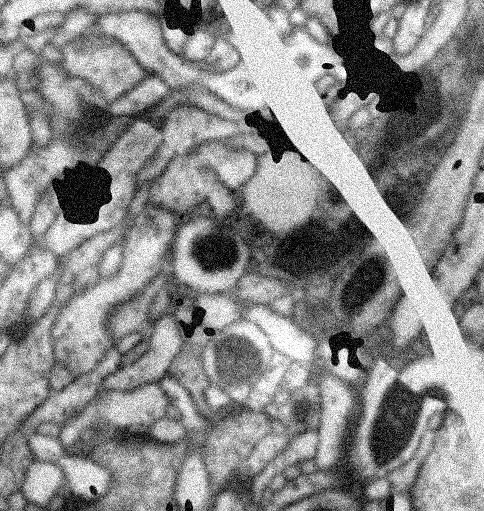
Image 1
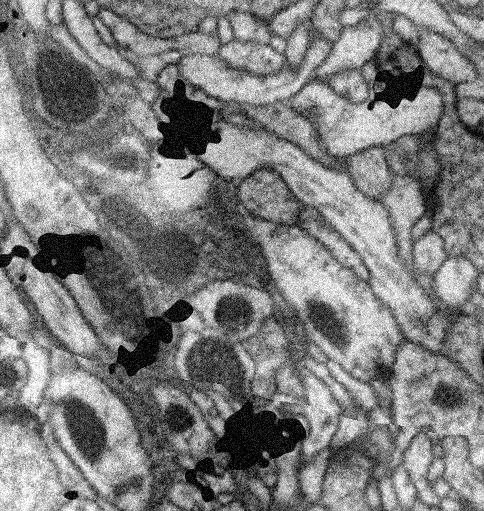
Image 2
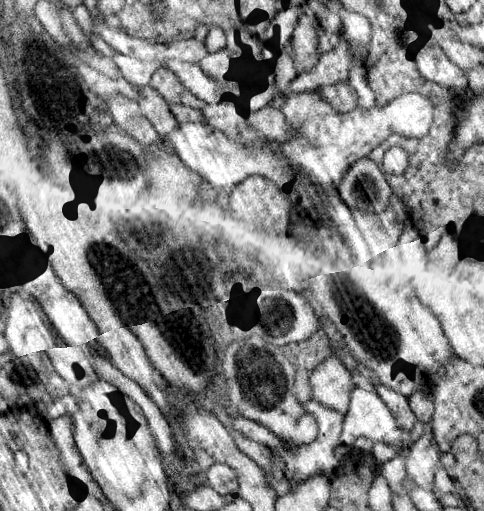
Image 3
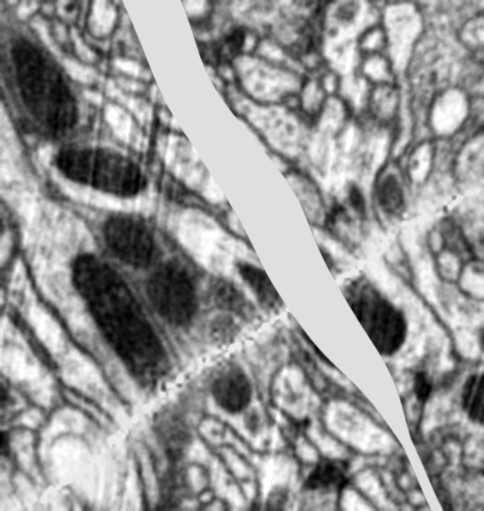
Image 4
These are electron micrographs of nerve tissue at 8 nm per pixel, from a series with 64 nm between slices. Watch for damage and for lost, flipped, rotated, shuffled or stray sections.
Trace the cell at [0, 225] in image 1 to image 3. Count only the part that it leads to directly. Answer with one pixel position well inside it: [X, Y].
[441, 262]

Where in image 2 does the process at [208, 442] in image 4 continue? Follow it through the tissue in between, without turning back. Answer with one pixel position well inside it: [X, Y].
[324, 417]

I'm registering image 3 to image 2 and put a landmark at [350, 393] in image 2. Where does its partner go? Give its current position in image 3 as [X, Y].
[391, 396]

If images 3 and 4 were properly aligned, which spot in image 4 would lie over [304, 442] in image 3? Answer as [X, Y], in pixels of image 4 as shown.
[271, 446]

